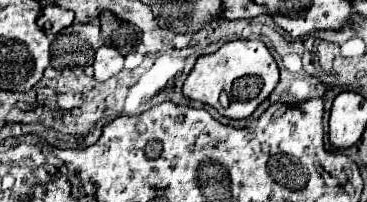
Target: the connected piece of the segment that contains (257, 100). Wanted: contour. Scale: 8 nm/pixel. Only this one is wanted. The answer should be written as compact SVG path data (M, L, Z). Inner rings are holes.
M230 41L216 53L198 57L182 91L188 99L208 103L230 119L246 119L274 91L278 81L280 69L262 41Z

